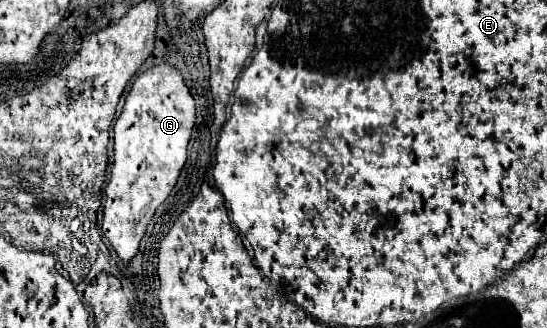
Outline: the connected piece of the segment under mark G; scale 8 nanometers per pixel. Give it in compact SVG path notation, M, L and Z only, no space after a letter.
M158 64L134 80L122 114L114 124L114 166L102 214L102 234L122 262L136 256L156 208L176 186L186 164L186 146L194 120L194 98L176 68Z

